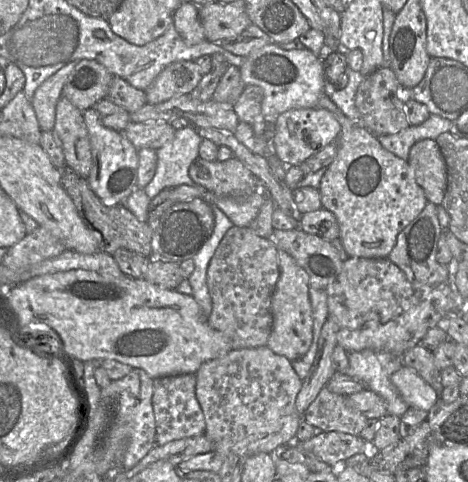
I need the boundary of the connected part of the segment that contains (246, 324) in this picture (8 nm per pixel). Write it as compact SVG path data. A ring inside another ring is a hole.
M231 227L209 262L207 285L212 299L208 323L227 337L232 350L267 346L273 325L272 296L278 279L275 245L249 227Z

